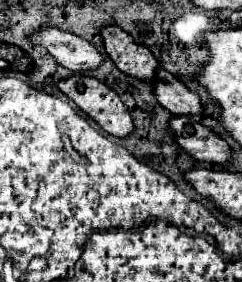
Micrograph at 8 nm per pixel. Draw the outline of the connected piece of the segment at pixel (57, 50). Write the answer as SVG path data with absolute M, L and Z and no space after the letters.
M41 29L27 33L27 41L31 45L39 45L49 51L49 55L71 71L89 71L101 65L103 55L85 39L61 31L61 29Z

